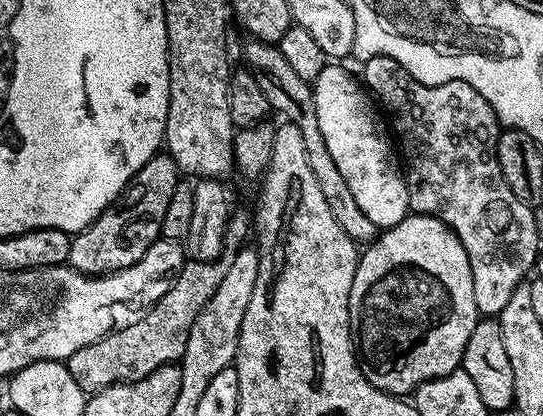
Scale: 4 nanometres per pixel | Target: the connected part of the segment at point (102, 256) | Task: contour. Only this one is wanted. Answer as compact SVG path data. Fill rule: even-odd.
M159 153L139 169L134 182L111 203L92 225L77 232L70 240L69 266L81 275L97 277L128 269L148 253L150 246L160 238L164 212L172 193L180 182L180 172L169 153Z

